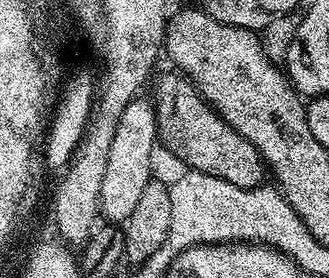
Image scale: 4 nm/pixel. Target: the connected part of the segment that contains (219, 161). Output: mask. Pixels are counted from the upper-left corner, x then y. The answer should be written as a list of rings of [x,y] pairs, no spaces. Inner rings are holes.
[[[175,74],[166,76],[156,87],[154,106],[159,142],[165,143],[185,163],[185,168],[230,181],[230,185],[261,186],[266,179],[266,164],[258,149],[220,118],[183,74]]]

